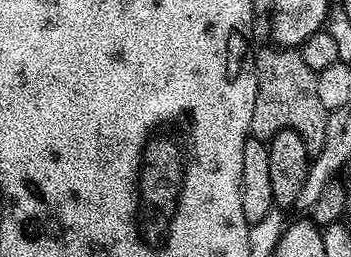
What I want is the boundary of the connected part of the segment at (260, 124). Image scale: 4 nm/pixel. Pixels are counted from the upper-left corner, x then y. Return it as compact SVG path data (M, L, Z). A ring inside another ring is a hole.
M291 47L255 48L256 76L258 77L258 97L254 101L254 117L252 118L251 138L269 140L274 133L282 129L290 129L306 141L309 152L322 149L322 141L326 141L326 121L328 110L318 97L317 72L302 61L299 50Z

